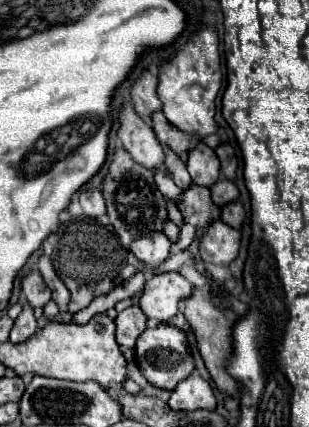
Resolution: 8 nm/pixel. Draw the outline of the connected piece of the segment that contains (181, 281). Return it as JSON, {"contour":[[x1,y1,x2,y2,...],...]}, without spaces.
{"contour":[[164,272,152,276,140,296,140,308,150,320,166,324,176,312,178,304,192,294,192,284,178,272]]}

